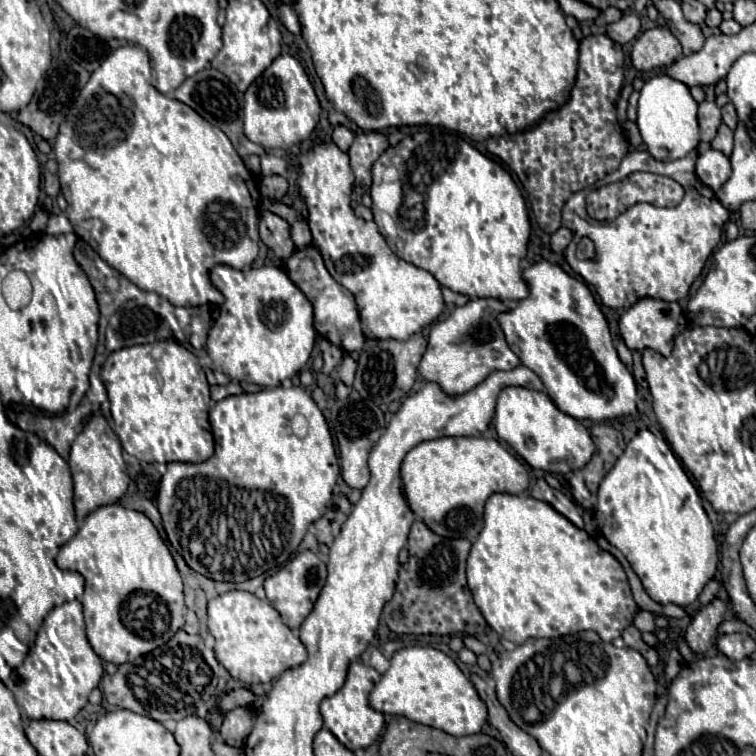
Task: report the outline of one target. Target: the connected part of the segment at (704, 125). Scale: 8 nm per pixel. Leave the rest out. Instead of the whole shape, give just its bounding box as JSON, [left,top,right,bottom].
[698,101,722,141]

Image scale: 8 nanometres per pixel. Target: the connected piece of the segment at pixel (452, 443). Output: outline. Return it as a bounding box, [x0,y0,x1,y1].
[402,437,528,541]

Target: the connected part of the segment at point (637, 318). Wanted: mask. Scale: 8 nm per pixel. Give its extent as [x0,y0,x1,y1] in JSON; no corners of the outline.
[620,299,688,355]

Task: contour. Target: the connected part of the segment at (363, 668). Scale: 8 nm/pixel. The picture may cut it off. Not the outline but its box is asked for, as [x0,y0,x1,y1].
[320,661,384,751]

